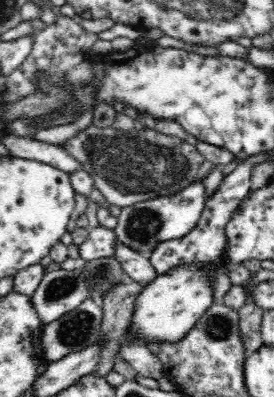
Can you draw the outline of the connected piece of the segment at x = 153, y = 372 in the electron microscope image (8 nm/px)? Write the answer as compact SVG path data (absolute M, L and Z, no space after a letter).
M127 343L119 349L117 355L126 359L143 377L158 380L166 374L163 362L147 348L147 345Z

